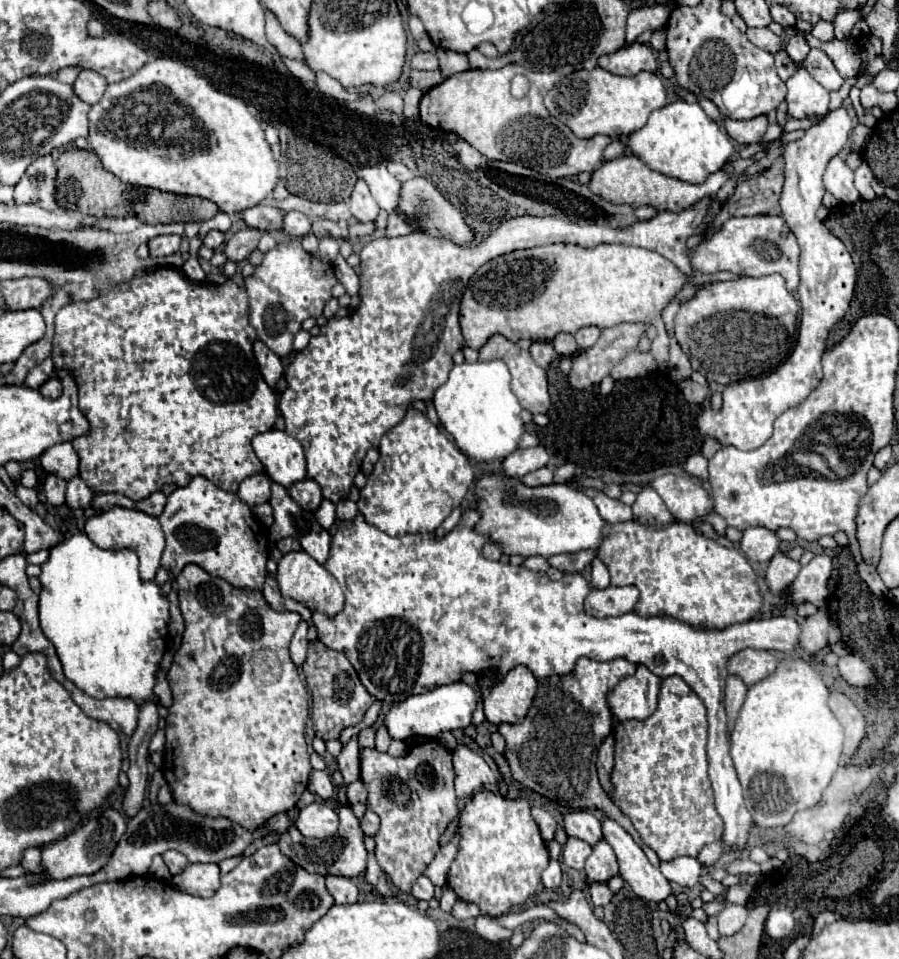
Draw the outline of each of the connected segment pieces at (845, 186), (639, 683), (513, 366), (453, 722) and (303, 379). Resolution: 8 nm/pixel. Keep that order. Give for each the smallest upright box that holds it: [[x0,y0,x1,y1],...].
[[824,156,860,204],[608,666,660,720],[480,336,550,414],[384,682,478,740],[280,196,714,504]]

